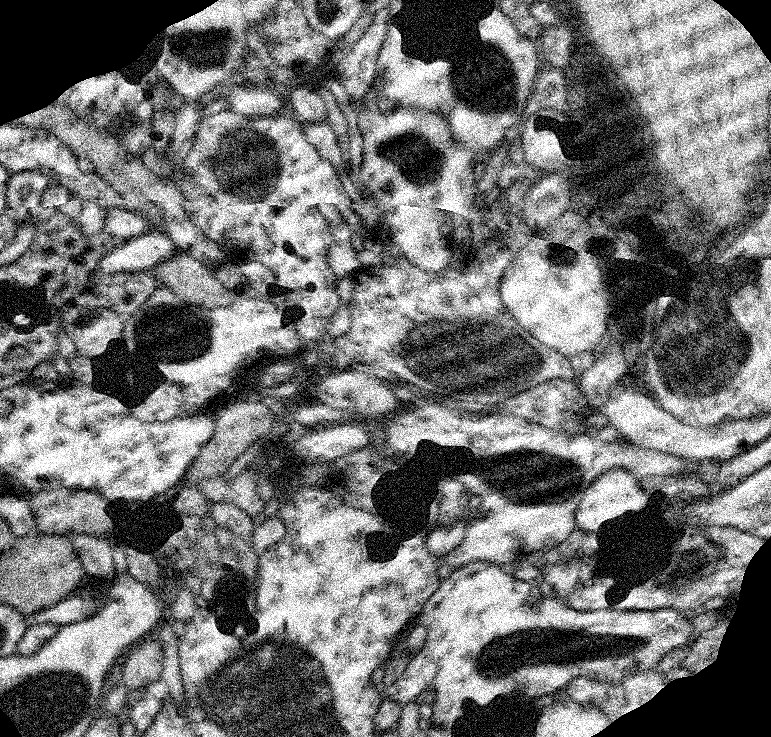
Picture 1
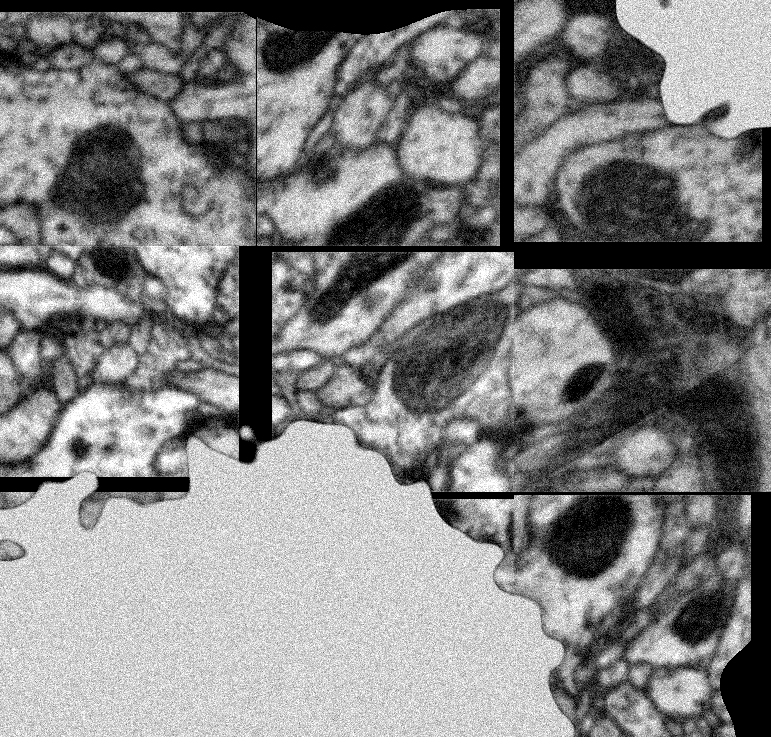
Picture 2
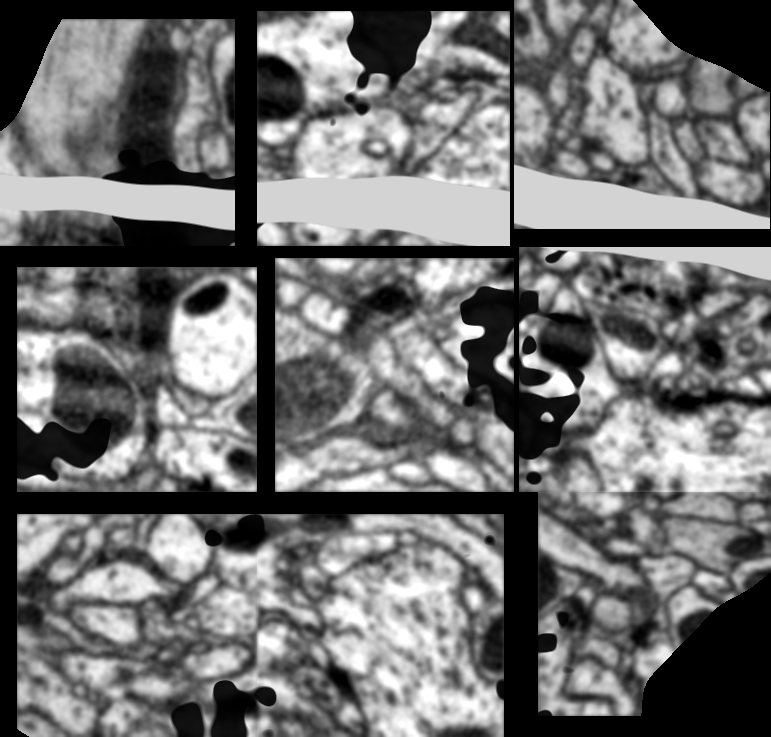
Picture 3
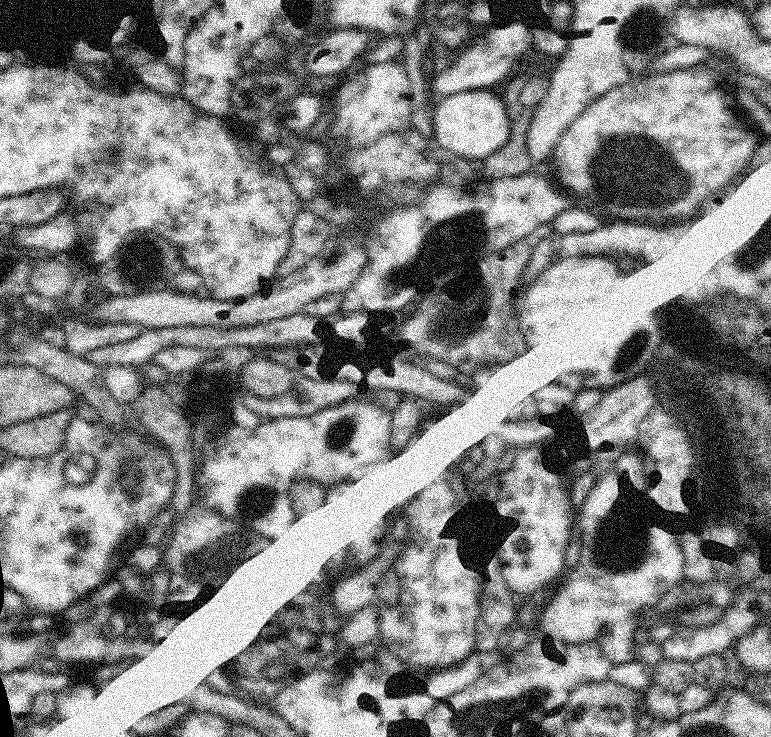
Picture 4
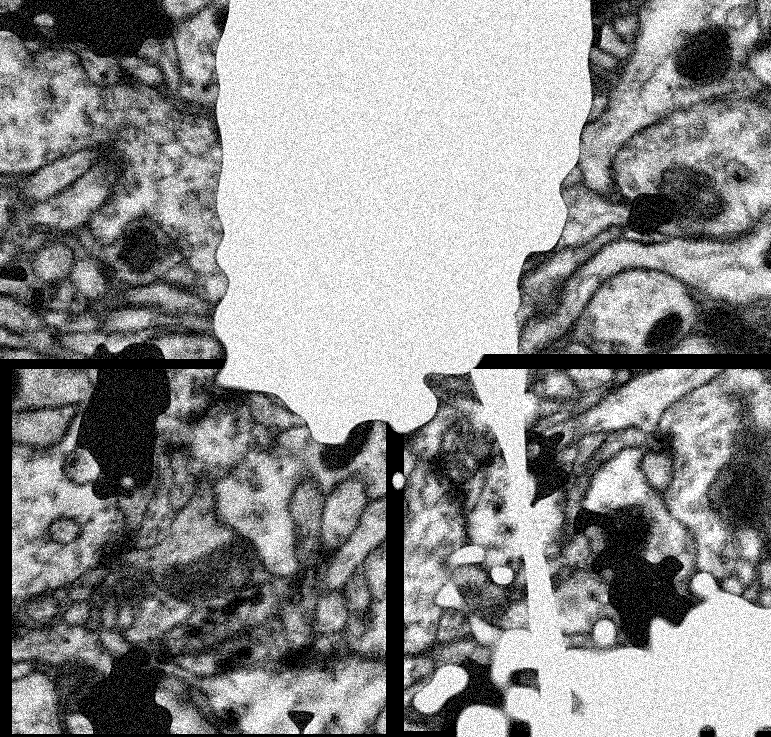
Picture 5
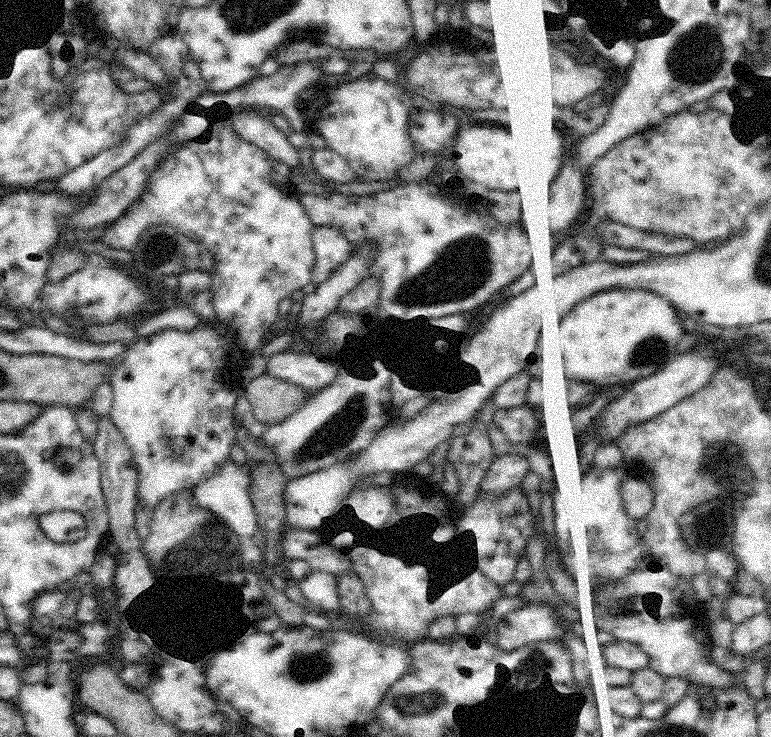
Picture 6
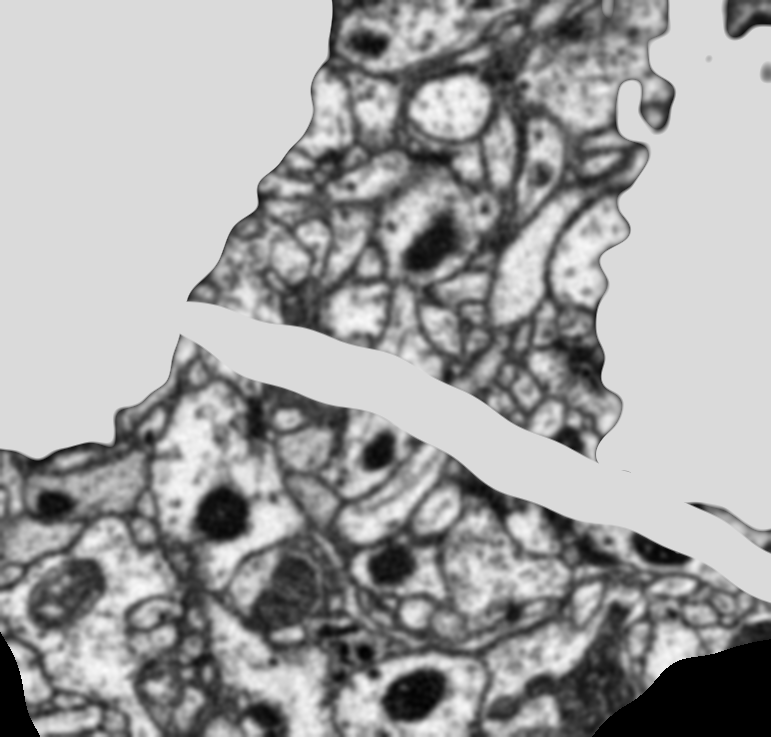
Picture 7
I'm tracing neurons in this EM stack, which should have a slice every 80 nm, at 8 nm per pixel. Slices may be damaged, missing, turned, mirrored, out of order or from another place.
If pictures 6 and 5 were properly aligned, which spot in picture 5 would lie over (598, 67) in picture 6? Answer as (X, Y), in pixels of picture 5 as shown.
(598, 62)

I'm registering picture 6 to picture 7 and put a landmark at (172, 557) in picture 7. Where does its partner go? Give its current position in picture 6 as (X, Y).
(109, 472)

